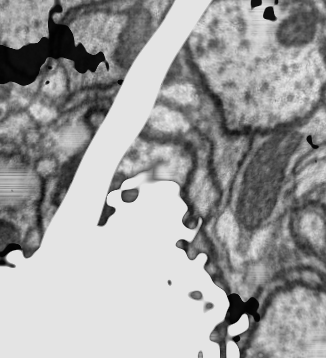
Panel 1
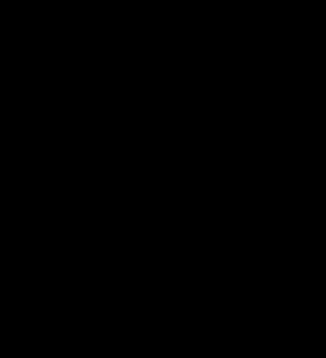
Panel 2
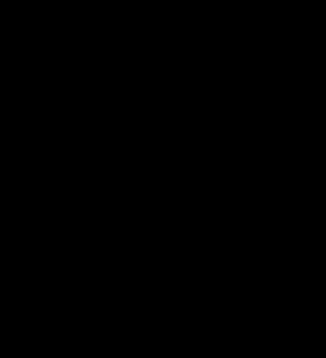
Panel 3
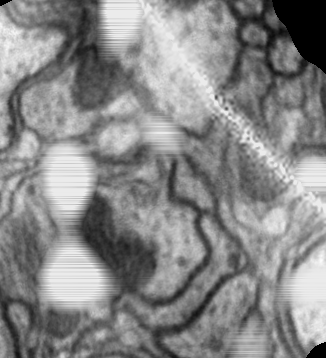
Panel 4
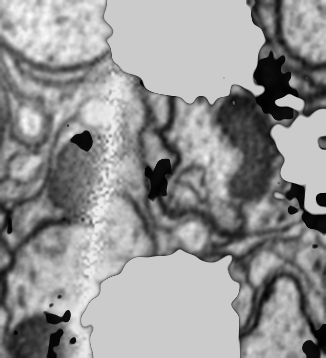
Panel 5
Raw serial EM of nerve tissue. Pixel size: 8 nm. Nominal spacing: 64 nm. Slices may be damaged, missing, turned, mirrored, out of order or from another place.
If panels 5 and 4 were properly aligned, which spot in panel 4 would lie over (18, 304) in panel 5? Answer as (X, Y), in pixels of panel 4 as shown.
(215, 8)

